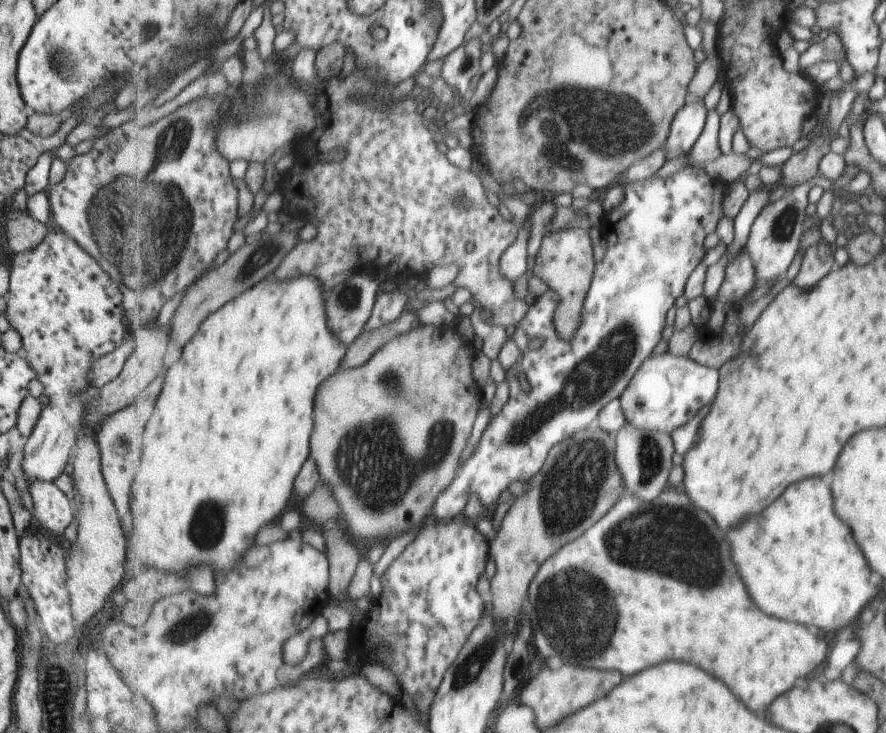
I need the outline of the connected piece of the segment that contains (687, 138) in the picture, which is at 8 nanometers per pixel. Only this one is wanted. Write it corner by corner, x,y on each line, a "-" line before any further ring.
689,99
670,126
666,146
668,159
679,158
691,152
691,148
705,130
707,119
708,110
703,99

